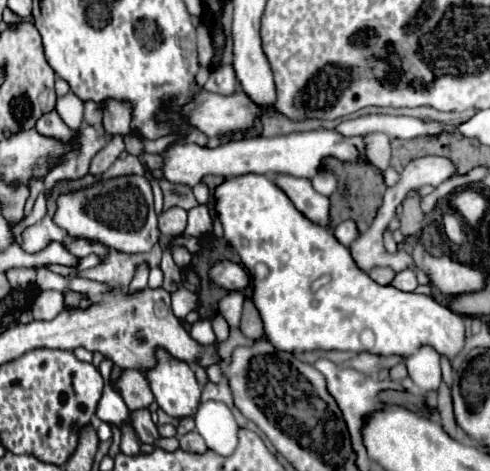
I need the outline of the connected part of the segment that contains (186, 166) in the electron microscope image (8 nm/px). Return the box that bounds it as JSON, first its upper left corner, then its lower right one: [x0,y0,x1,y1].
[162,129,364,187]

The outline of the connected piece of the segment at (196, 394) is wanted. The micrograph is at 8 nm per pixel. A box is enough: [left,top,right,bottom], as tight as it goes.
[144,349,200,417]

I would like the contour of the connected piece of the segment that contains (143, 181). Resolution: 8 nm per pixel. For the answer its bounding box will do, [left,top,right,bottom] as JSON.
[54,175,162,253]

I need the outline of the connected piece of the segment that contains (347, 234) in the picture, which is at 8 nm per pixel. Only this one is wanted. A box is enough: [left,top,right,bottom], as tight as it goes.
[332,221,358,247]

